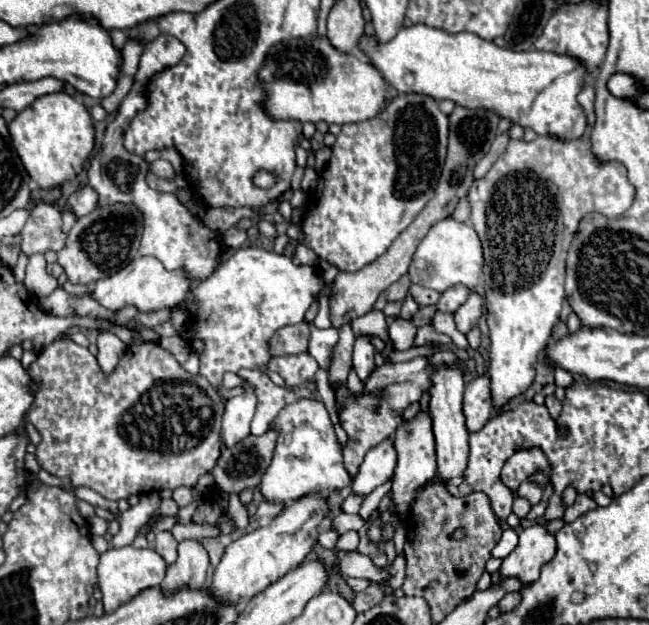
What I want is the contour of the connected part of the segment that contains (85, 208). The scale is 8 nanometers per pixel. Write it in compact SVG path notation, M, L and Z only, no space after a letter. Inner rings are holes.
M84 185L84 187L80 187L76 193L72 193L68 197L68 203L72 205L76 217L88 215L88 211L92 211L98 205L98 193L90 185Z

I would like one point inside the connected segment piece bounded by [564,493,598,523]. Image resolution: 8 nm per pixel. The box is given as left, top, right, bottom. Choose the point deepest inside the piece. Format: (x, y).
(583, 504)

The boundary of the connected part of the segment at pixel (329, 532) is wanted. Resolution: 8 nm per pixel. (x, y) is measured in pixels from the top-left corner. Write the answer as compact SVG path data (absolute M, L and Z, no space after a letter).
M329 526L325 532L320 533L317 543L326 548L334 548L336 546L338 537L339 535L336 533L335 529Z

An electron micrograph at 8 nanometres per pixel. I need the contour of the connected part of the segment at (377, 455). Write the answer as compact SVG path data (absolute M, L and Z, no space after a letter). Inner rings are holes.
M392 437L384 439L380 445L372 447L372 451L368 451L364 463L360 465L358 475L352 481L354 493L368 495L378 485L382 485L386 479L390 479L396 469L396 459L398 459L398 453L396 453Z

